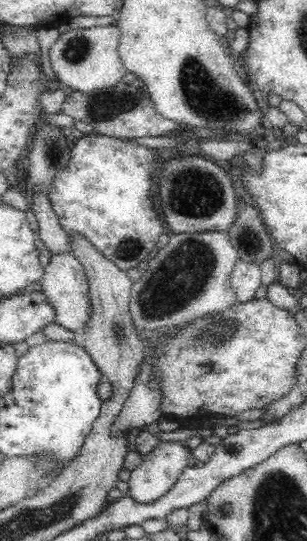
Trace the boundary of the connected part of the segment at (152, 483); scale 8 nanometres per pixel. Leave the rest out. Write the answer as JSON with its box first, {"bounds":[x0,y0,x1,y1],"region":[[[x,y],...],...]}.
{"bounds":[128,442,192,504],"region":[[[162,442],[162,444],[156,444],[152,448],[152,452],[144,455],[140,464],[136,468],[131,470],[131,475],[128,482],[128,497],[132,497],[132,500],[136,500],[140,504],[150,504],[150,502],[156,502],[156,498],[164,496],[164,493],[168,492],[182,471],[187,467],[188,457],[192,454],[191,448],[188,446],[182,448],[180,442]]]}

